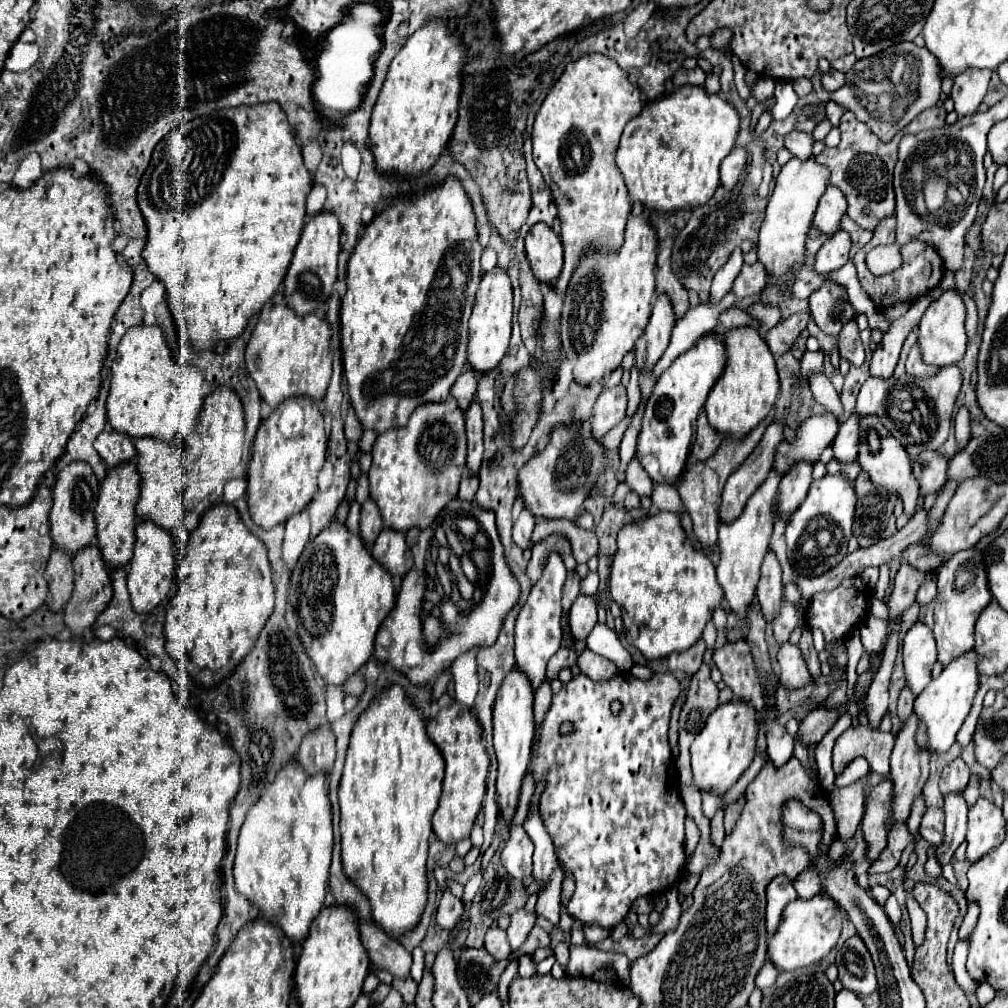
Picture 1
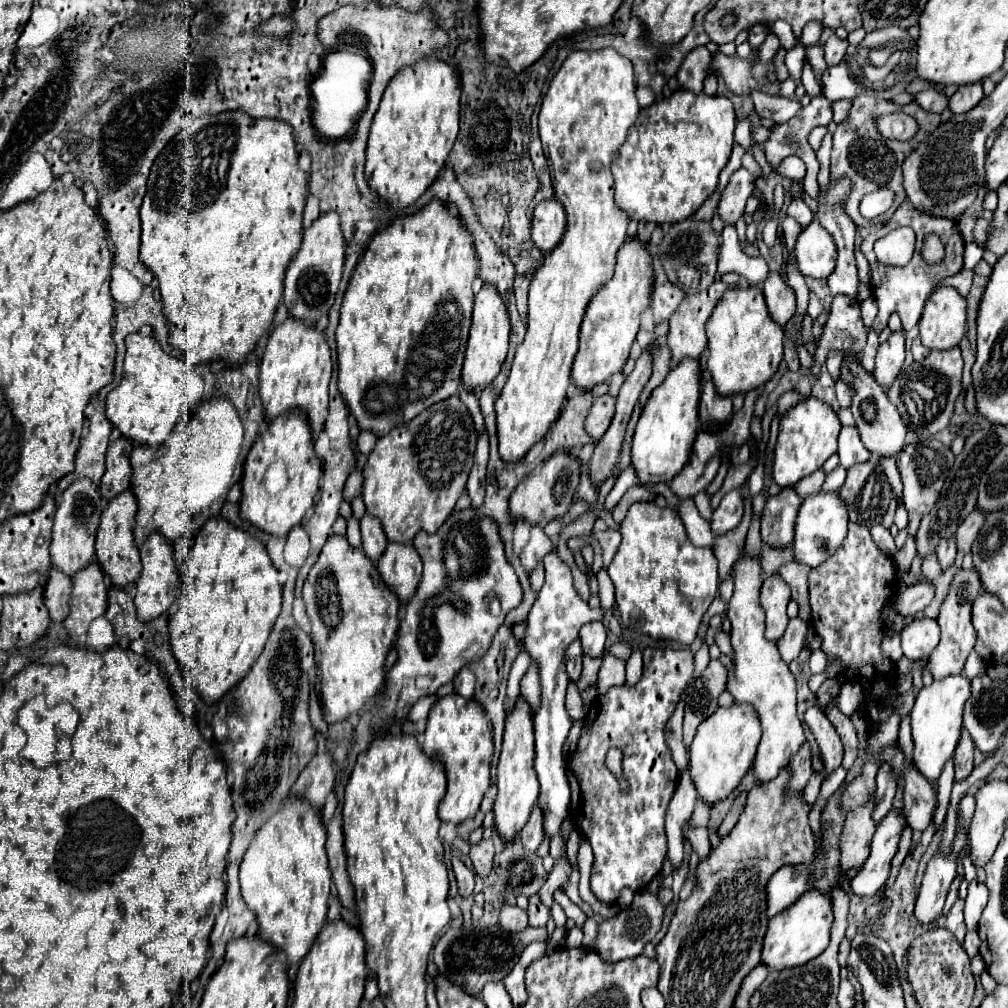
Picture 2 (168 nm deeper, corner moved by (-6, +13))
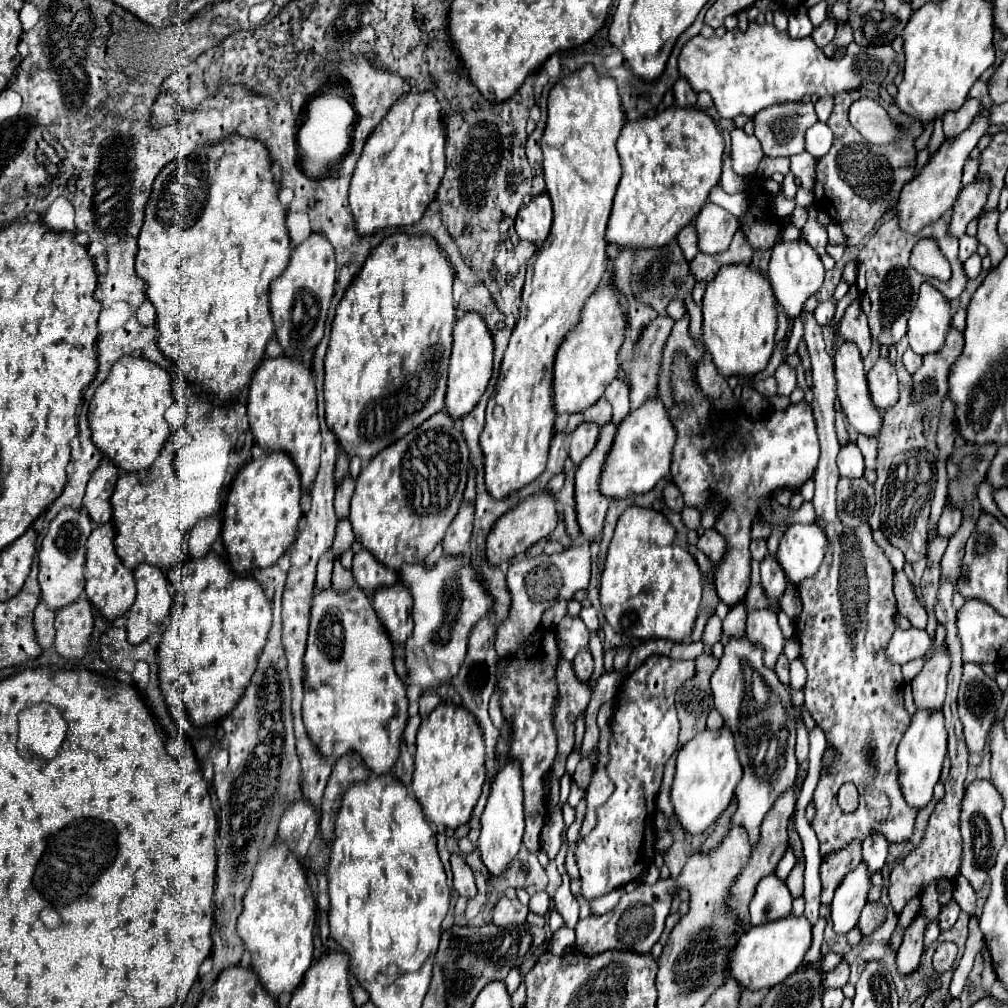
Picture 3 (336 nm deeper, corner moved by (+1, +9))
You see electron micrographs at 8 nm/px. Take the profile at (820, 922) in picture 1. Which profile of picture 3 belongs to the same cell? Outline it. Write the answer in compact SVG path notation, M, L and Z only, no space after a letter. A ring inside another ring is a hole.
M787 916L785 920L753 926L737 940L737 946L733 950L731 964L729 964L729 976L747 990L773 988L781 984L787 976L799 970L801 960L807 948L811 946L811 940L813 940L811 924L805 916L799 916L799 918Z

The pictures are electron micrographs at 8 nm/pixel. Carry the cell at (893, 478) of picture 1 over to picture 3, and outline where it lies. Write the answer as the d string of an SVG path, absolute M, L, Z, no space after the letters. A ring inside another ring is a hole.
M843 342L837 352L835 352L835 380L837 380L837 398L841 402L841 408L849 420L849 424L865 436L877 436L881 430L883 416L873 408L873 402L869 400L869 390L867 390L867 376L863 370L861 354L859 348L853 342Z

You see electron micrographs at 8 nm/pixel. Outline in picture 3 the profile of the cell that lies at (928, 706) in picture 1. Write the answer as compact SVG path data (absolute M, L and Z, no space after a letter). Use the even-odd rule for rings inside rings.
M917 710L911 716L911 726L905 732L903 740L897 748L897 768L899 768L899 784L905 802L911 808L925 808L933 798L933 788L939 782L943 760L947 754L947 732L943 712L925 712Z

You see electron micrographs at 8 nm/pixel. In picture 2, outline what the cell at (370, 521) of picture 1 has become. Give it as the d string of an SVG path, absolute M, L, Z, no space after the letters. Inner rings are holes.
M366 512L360 520L360 530L362 530L362 548L364 548L366 556L376 562L380 558L380 554L384 552L386 542L388 542L384 528L376 516L370 516Z

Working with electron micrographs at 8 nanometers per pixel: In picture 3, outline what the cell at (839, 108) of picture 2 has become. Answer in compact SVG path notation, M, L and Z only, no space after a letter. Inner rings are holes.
M823 96L817 100L815 104L815 110L817 110L817 116L821 122L825 122L833 110L833 96Z

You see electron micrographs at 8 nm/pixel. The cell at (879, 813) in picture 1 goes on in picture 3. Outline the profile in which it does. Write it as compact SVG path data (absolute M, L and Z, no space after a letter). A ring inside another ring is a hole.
M853 842L849 848L841 848L841 852L835 852L833 856L825 856L821 862L821 904L829 906L833 900L833 894L841 880L855 870L861 864L861 844Z

